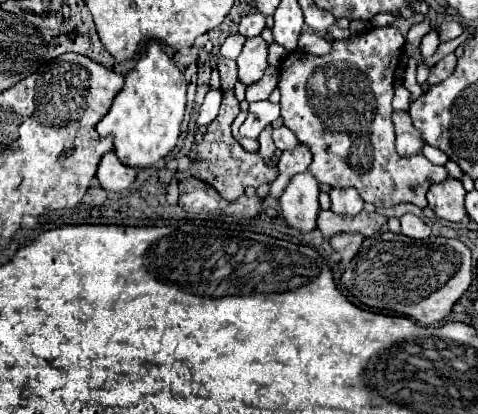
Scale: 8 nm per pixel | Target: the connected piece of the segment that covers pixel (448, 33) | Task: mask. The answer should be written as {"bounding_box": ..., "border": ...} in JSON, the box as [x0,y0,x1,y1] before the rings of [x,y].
{"bounding_box":[438,20,462,42],"border":[[[446,20],[440,24],[438,28],[438,38],[440,42],[448,42],[448,40],[454,40],[462,34],[462,26],[456,22],[456,20]]]}

